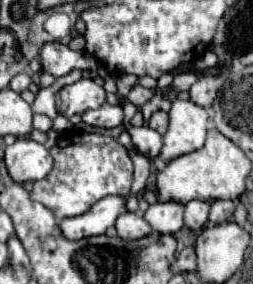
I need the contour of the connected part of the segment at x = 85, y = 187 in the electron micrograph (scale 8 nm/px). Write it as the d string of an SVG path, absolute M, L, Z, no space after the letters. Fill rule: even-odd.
M66 131L50 149L50 155L54 159L54 167L46 175L46 179L26 183L24 189L30 193L34 201L54 211L58 221L86 213L96 201L100 201L106 195L128 195L130 191L134 171L132 159L116 137Z

